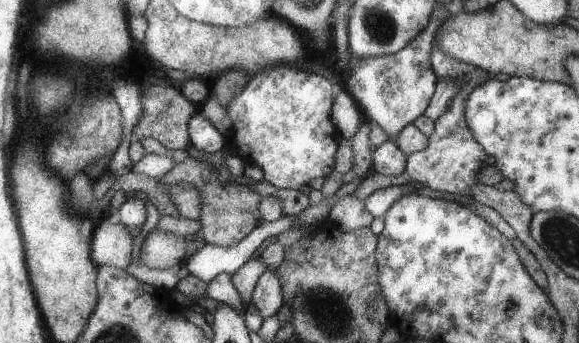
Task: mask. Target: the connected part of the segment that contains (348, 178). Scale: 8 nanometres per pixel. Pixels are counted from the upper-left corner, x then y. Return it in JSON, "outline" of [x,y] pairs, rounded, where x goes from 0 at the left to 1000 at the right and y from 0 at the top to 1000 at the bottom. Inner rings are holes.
{"outline":[[[630,344],[615,394],[603,414],[610,440],[610,490],[606,501],[592,507],[594,534],[604,534],[622,513],[634,513],[632,504],[642,481],[641,417],[637,414],[642,364],[644,359]]]}

